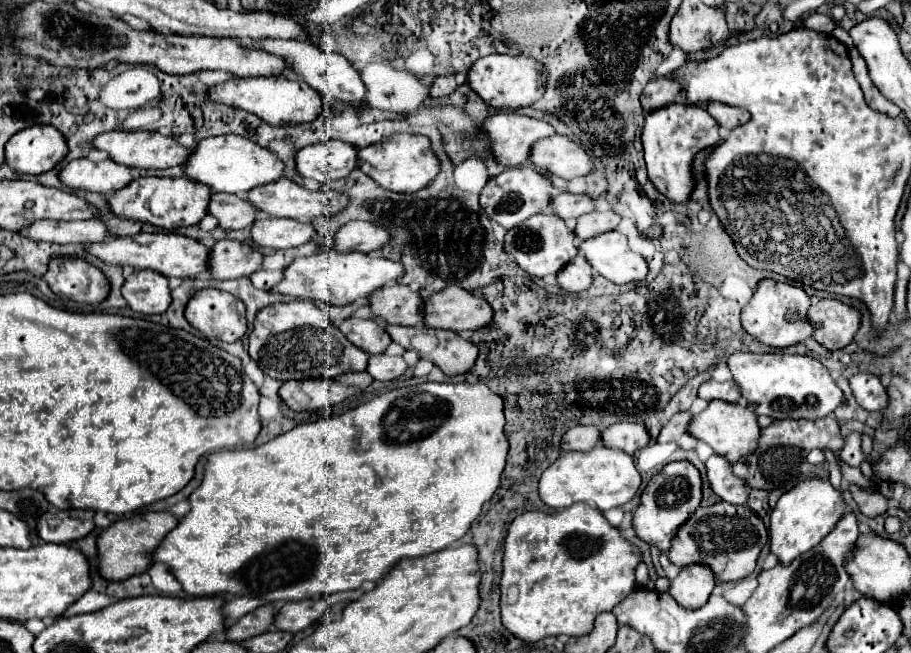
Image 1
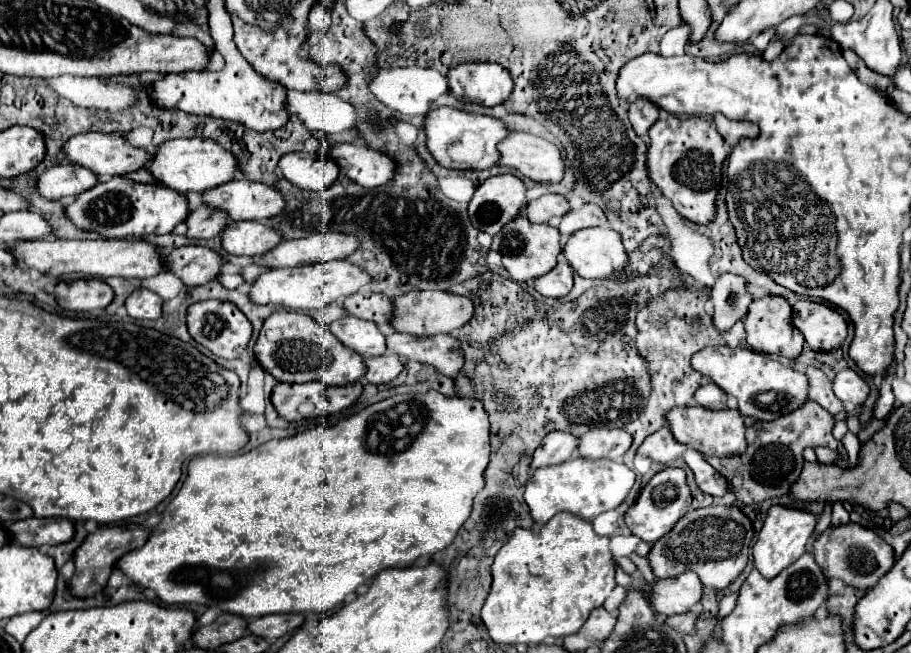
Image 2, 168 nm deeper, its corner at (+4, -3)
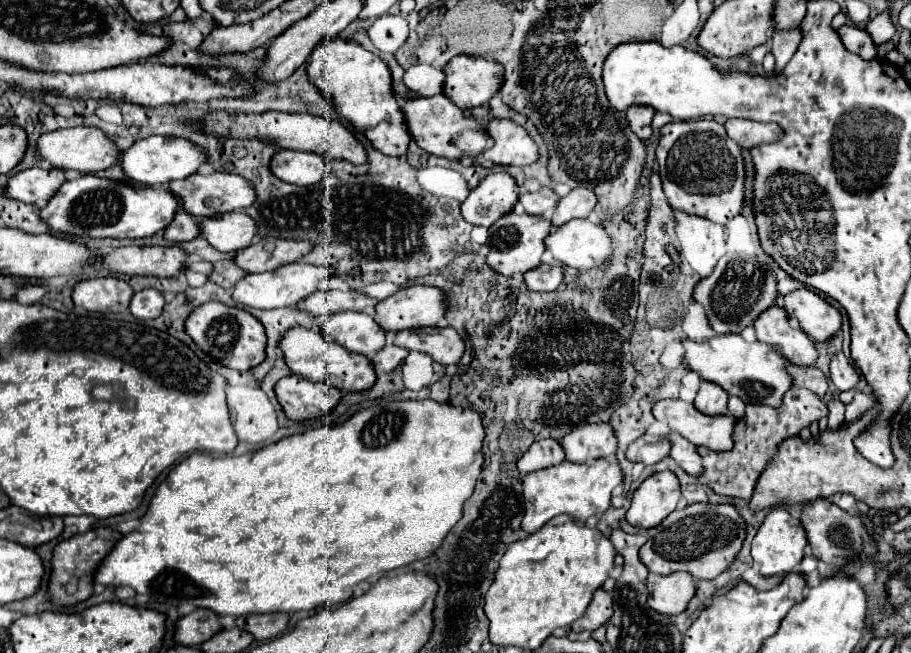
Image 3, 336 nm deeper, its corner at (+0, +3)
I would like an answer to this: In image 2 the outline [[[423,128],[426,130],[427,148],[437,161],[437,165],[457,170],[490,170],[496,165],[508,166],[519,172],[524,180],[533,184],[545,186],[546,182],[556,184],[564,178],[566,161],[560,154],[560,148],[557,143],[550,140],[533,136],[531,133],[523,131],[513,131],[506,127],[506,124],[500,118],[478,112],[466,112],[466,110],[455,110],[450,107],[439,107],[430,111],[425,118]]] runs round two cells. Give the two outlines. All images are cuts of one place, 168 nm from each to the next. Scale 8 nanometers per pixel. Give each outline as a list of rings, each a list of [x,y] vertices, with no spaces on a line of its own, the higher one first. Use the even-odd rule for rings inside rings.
[[[439,107],[430,111],[425,118],[427,148],[437,165],[457,170],[490,170],[499,165],[499,142],[508,138],[513,130],[506,127],[500,118],[478,112],[466,112],[450,107]]]
[[[513,131],[508,138],[499,142],[498,151],[501,154],[499,165],[514,168],[524,180],[529,182],[528,178],[530,178],[530,183],[545,186],[546,182],[556,184],[564,178],[566,161],[560,155],[560,148],[558,148],[557,143],[554,144],[550,140],[533,136],[528,132]]]

